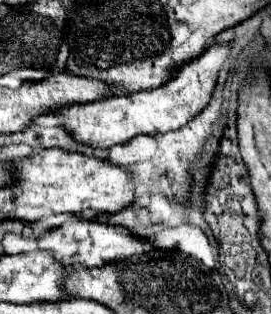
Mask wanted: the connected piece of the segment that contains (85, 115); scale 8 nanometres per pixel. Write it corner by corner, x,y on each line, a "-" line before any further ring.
211,45
203,51
203,57
195,57
195,61
187,61
181,67
177,67
169,81
157,89
131,93
131,95
111,95
99,101
81,103
81,105
69,105
63,109
57,109
55,115
61,119
61,125
65,131
79,143
99,149
109,149
113,145
121,145
137,135
153,135
153,133
165,133
175,131
183,127
189,119
193,119
205,105
209,103
209,97
213,93
219,69
223,61
229,57
231,45

